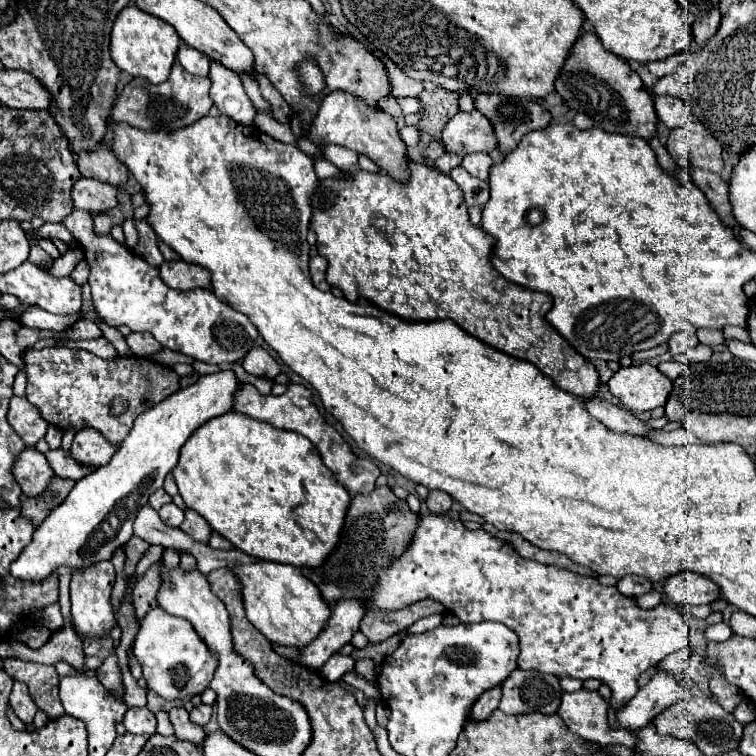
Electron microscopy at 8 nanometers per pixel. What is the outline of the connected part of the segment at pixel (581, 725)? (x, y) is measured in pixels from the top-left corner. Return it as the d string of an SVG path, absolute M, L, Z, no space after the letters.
M579 690L573 694L563 694L559 716L565 720L571 732L587 740L595 740L605 746L627 746L635 748L637 738L629 730L611 730L608 724L609 705L599 692Z

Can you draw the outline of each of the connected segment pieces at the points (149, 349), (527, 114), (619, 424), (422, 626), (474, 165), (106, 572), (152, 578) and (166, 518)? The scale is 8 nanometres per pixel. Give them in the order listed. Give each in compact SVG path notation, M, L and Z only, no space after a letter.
M132 332L127 336L127 344L138 356L151 356L163 349L161 344L149 333Z
M477 94L473 104L481 114L491 120L503 156L519 144L523 134L541 130L551 122L551 114L541 104L527 98Z
M601 398L585 400L585 408L591 416L601 420L601 424L605 424L613 432L633 434L633 436L647 436L651 432L651 428L645 422L637 420L629 410L613 406Z
M429 616L429 618L423 618L423 620L417 620L413 626L407 628L407 634L421 634L421 632L427 632L427 630L433 630L441 624L441 616Z
M467 154L463 156L461 166L475 178L479 180L487 180L489 178L489 170L493 166L493 160L489 158L489 154Z
M109 560L93 564L87 572L73 572L71 576L71 616L79 634L89 638L101 638L113 628L115 616L111 610L111 590L115 582L115 570Z
M153 564L141 578L137 578L135 588L133 588L133 608L137 616L145 616L147 610L151 610L153 606L157 606L155 594L157 594L157 586L161 584L159 578L159 564Z
M173 502L171 504L165 504L161 510L159 510L159 516L161 520L167 524L167 526L179 526L183 522L183 510L177 508Z

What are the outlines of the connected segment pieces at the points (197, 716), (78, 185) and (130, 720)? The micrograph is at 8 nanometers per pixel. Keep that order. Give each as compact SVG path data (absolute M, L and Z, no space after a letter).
M201 704L191 710L191 722L199 724L199 726L205 726L209 722L209 718L211 718L211 706L207 706L207 704Z
M81 178L73 186L73 204L79 210L87 212L101 212L111 210L118 205L117 188L99 180Z
M129 708L123 724L131 734L155 734L155 714L147 708Z

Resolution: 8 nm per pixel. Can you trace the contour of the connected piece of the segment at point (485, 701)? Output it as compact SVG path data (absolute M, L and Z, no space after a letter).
M495 686L491 690L487 690L473 706L473 712L471 712L471 720L473 722L483 722L491 716L493 710L497 710L499 706L499 700L501 700L501 686Z

